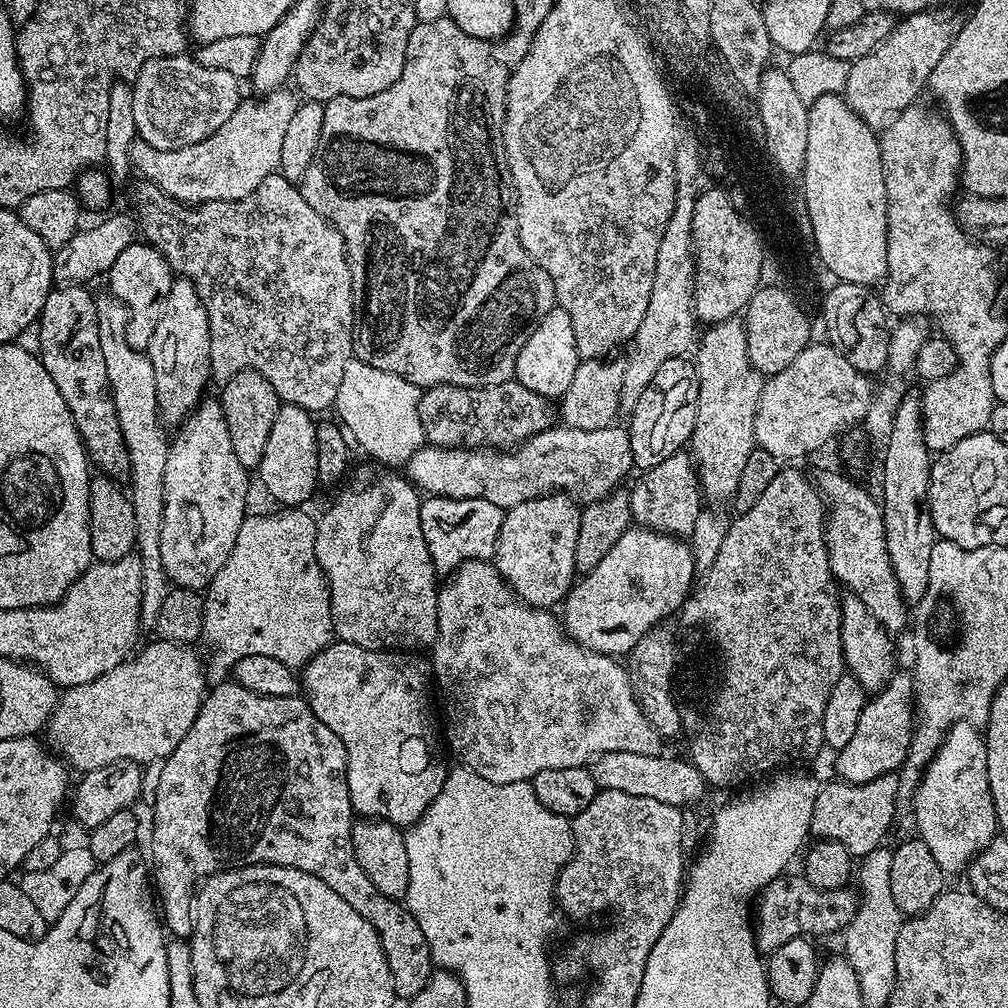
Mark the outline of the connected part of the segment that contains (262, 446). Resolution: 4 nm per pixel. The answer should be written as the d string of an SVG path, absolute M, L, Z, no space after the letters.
M252 369L234 374L219 390L218 399L230 430L230 442L234 442L234 454L238 454L238 462L249 470L259 469L262 456L266 454L266 444L270 442L270 430L274 427L281 398L275 393L274 386Z

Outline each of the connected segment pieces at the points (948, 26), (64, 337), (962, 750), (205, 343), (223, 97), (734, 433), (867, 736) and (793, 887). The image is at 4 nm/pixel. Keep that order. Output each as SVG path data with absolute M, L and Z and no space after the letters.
M930 8L927 12L915 12L897 19L894 30L890 30L866 58L851 61L842 95L854 114L873 130L884 129L898 113L919 101L916 99L920 91L925 91L934 66L942 62L942 54L950 50L950 42L960 33L961 17L956 17L950 8Z
M65 283L63 286L53 287L52 293L40 311L39 326L42 334L42 346L39 357L46 366L46 374L54 378L54 386L58 386L58 394L66 398L66 406L76 423L76 429L84 442L88 459L96 464L101 473L113 478L127 477L129 475L129 458L126 442L122 438L122 426L118 422L116 407L112 401L112 391L108 389L108 375L106 362L102 362L102 342L98 342L98 310L96 309L96 296L88 293L87 287L80 284Z
M958 722L944 735L940 749L924 769L916 791L911 797L912 812L916 815L916 828L919 839L930 846L930 854L934 854L934 862L946 874L963 873L979 852L998 835L994 798L990 794L990 778L986 770L986 746L981 729L970 722Z
M173 279L170 295L166 298L166 306L162 306L162 318L158 318L158 326L154 330L154 338L150 338L146 355L150 366L154 366L154 386L160 407L160 419L165 425L179 426L188 419L190 413L205 399L204 392L210 385L212 375L210 366L210 322L206 314L206 306L202 306L202 298L198 290L189 280Z
M192 54L159 56L148 60L140 67L132 84L134 122L139 139L150 142L154 150L178 150L210 138L218 129L226 126L226 122L242 102L240 84L241 81L234 74L226 74L226 70L214 70L210 66L202 66Z
M743 319L707 325L695 345L695 352L698 402L690 452L696 462L703 499L728 502L735 496L746 461L757 447L755 418L766 380L748 356L748 331L744 329Z
M897 670L892 673L892 677L886 682L886 686L881 688L879 692L875 693L865 703L864 709L862 710L862 718L858 718L858 726L854 729L853 736L850 737L850 743L845 748L839 749L835 753L836 756L836 772L841 781L845 784L861 784L862 782L874 782L874 778L882 778L883 776L893 775L897 770L903 768L904 760L908 757L908 751L910 750L910 742L912 741L912 729L914 727L914 685L912 683L912 677L907 671Z
M785 874L774 878L754 904L754 939L757 948L761 953L771 954L778 950L778 946L782 946L782 942L790 942L790 938L817 938L844 930L856 914L858 896L852 891L851 887L818 890L810 886L810 882L800 874Z

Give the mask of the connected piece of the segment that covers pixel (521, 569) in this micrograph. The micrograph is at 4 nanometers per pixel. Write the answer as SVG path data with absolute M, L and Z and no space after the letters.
M563 494L539 496L505 511L494 563L512 591L530 607L555 609L571 590L577 575L574 550L581 511L581 505Z

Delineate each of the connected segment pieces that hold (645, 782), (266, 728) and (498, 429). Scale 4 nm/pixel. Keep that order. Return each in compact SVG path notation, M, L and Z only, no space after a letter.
M607 752L591 761L590 771L597 789L622 790L622 794L634 794L638 798L654 798L670 806L684 810L687 804L696 804L704 796L706 781L687 759L675 760L672 756L657 754L630 754Z
M235 682L215 685L205 695L204 702L200 706L200 713L194 718L194 726L190 726L186 738L182 738L182 742L178 742L174 751L160 764L158 798L150 805L150 812L152 812L152 860L150 856L150 864L154 869L154 888L158 893L159 907L162 909L162 923L173 937L191 937L194 923L194 889L198 882L215 876L218 872L245 868L248 864L277 864L287 868L297 868L306 874L314 874L314 878L326 882L326 886L330 886L330 890L334 890L334 894L346 898L346 902L350 902L350 906L354 906L354 910L358 910L358 914L362 914L362 918L366 918L366 922L370 922L370 926L374 926L374 930L382 942L386 962L390 966L390 974L397 997L411 998L428 985L428 979L432 977L434 971L434 961L430 946L426 942L426 934L422 934L422 929L418 927L418 922L414 922L407 907L400 900L392 900L386 894L378 894L374 882L370 882L370 878L366 878L366 870L362 870L362 866L358 866L358 858L354 854L352 845L354 813L348 789L348 755L338 734L334 734L334 730L330 730L330 726L326 726L326 722L322 722L316 717L307 699L300 696L270 698L262 694L254 694Z
M515 378L498 386L467 388L439 384L420 398L420 417L425 441L438 448L491 448L511 450L534 434L553 427L558 412L553 401L526 390Z

